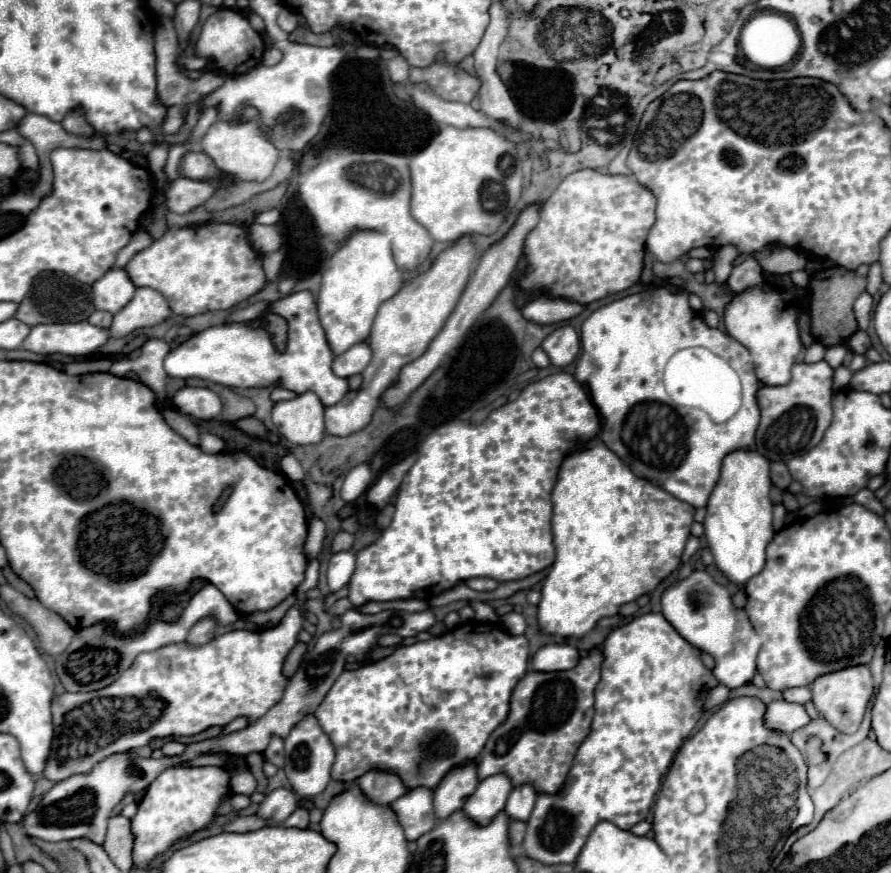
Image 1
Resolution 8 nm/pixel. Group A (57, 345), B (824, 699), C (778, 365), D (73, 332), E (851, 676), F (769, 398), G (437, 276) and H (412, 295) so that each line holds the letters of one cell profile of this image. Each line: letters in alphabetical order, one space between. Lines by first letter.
A D
B E
C
F
G H

